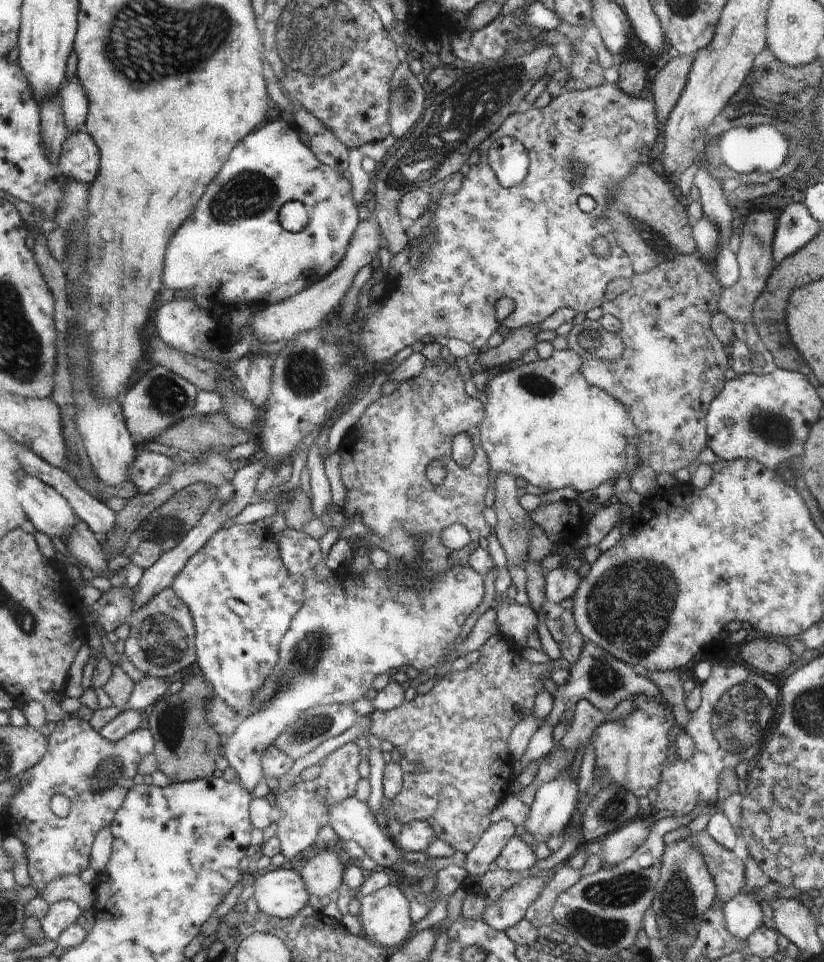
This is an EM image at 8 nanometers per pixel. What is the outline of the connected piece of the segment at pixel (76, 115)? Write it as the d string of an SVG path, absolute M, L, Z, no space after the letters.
M79 75L72 79L70 84L62 88L62 104L66 110L66 122L71 130L83 128L90 115L90 99Z

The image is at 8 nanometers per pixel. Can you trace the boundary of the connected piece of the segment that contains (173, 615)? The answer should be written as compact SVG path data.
M174 588L163 590L147 605L140 606L130 620L130 626L125 654L146 675L168 679L199 662L195 614Z

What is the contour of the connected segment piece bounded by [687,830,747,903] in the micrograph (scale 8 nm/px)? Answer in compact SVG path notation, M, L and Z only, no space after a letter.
M705 830L690 835L687 839L703 855L704 864L708 866L712 878L715 879L716 890L719 891L722 903L730 901L747 889L746 864L734 854L734 851L720 846L720 843Z

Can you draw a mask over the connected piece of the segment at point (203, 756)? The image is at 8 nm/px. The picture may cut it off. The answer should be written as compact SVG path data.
M204 675L194 676L187 680L183 689L176 694L168 694L162 697L150 709L149 728L155 732L156 752L159 761L159 770L165 772L174 783L191 783L202 779L212 779L218 769L216 758L220 755L220 734L208 719L208 702L215 695L212 682Z

